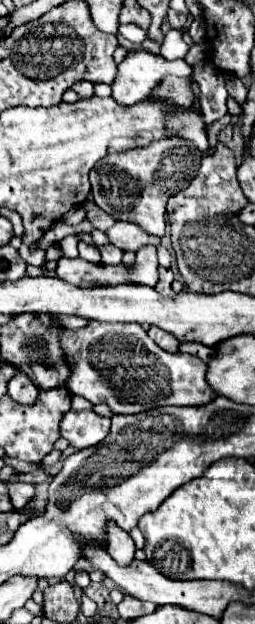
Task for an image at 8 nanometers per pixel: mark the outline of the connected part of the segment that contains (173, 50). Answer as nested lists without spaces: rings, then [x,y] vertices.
[[[170,30],[165,34],[164,42],[160,46],[160,55],[167,60],[183,59],[189,48],[181,32]]]

